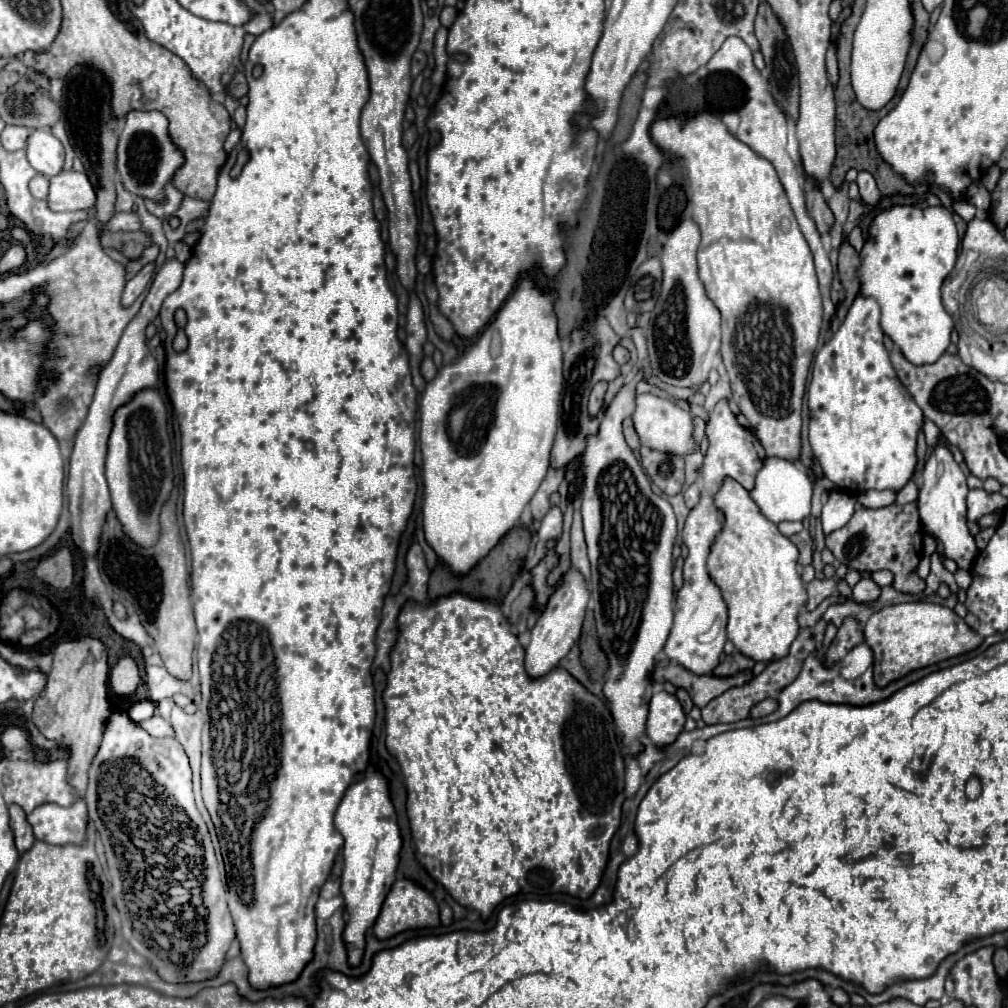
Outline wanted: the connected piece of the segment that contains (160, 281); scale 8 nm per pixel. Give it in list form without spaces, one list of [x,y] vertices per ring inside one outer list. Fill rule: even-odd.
[[[172,257],[166,259],[164,265],[158,269],[150,291],[146,295],[146,301],[142,303],[140,313],[130,321],[126,327],[112,359],[104,365],[104,369],[98,375],[98,385],[94,393],[94,401],[90,405],[88,417],[84,425],[80,427],[76,435],[76,445],[70,457],[70,475],[68,475],[68,499],[70,499],[70,515],[72,515],[72,539],[80,547],[84,555],[96,555],[96,539],[100,539],[100,527],[104,523],[104,515],[112,509],[110,503],[110,491],[104,475],[104,465],[106,465],[106,453],[108,453],[108,439],[112,433],[112,419],[118,407],[126,405],[136,393],[144,389],[154,389],[158,381],[158,363],[152,357],[150,349],[146,347],[146,337],[144,329],[150,321],[154,321],[160,313],[160,305],[170,295],[176,291],[182,283],[182,271],[184,265]]]

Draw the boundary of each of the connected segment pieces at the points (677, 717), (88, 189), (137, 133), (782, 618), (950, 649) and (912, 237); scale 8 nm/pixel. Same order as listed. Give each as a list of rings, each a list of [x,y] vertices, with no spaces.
[[[658,691],[650,699],[650,715],[646,721],[646,735],[658,749],[670,747],[684,729],[686,715],[676,695]]]
[[[62,171],[50,179],[48,205],[52,211],[80,211],[96,205],[96,193],[86,173]]]
[[[132,111],[126,115],[118,141],[118,173],[124,187],[132,195],[160,201],[164,185],[170,183],[180,163],[184,163],[184,157],[180,151],[176,151],[176,147],[172,147],[172,141],[168,139],[168,121],[162,113]]]
[[[724,477],[722,487],[714,493],[714,505],[724,521],[708,555],[708,573],[728,605],[728,639],[740,653],[756,661],[780,659],[788,653],[800,629],[796,615],[808,599],[796,571],[798,549],[774,523],[760,515],[748,491],[736,479]]]
[[[898,603],[878,609],[864,627],[864,643],[874,651],[874,683],[886,687],[904,675],[976,649],[982,637],[962,617],[936,603]]]
[[[892,205],[890,209],[884,209],[878,215],[874,215],[868,227],[868,235],[860,251],[860,267],[858,267],[860,293],[864,297],[872,297],[878,301],[882,311],[880,327],[884,335],[888,335],[894,341],[894,345],[900,347],[902,355],[912,365],[936,363],[936,359],[940,359],[940,355],[944,355],[950,345],[950,333],[954,329],[954,323],[952,317],[942,307],[940,287],[956,265],[958,245],[960,245],[960,237],[956,231],[956,223],[952,219],[952,213],[942,205],[934,205],[934,207]]]

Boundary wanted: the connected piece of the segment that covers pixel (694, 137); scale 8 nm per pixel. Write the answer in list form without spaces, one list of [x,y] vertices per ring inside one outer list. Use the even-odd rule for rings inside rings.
[[[700,111],[696,115],[682,113],[678,117],[658,119],[652,123],[650,135],[662,151],[670,153],[682,163],[694,193],[692,217],[702,231],[702,243],[698,249],[698,271],[708,297],[722,313],[720,355],[730,377],[732,399],[738,403],[746,419],[754,425],[754,433],[768,457],[796,459],[800,455],[800,409],[806,391],[808,369],[818,345],[822,299],[818,291],[812,253],[798,229],[784,187],[778,181],[776,169],[768,159],[756,155],[746,143],[736,139],[718,119],[718,115],[712,115],[710,111]],[[752,303],[760,303],[760,307],[780,307],[792,331],[732,331],[732,327],[736,327],[736,319],[740,319],[740,315],[744,315],[744,311],[748,311]]]

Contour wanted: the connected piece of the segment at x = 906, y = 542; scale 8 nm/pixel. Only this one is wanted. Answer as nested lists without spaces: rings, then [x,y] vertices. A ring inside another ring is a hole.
[[[917,501],[906,505],[888,505],[880,509],[858,509],[852,519],[832,531],[826,537],[826,547],[834,557],[856,571],[880,571],[888,569],[894,573],[892,587],[900,593],[922,593],[926,583],[918,577],[916,567],[922,559],[922,523],[920,521]]]

